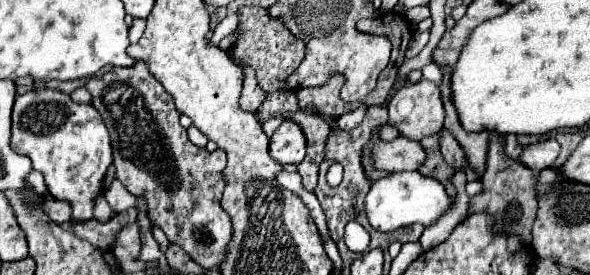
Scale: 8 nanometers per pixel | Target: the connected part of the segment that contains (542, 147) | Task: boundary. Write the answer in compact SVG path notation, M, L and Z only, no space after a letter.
M545 140L545 142L537 142L537 144L529 144L523 154L519 156L519 162L523 166L529 166L535 174L539 174L541 170L549 168L555 158L559 156L559 142L557 140Z

